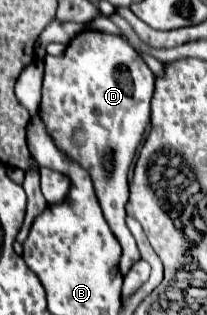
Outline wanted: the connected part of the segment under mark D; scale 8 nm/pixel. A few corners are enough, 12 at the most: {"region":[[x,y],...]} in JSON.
{"region":[[86,29],[46,55],[38,115],[90,173],[124,253],[128,169],[156,77]]}

